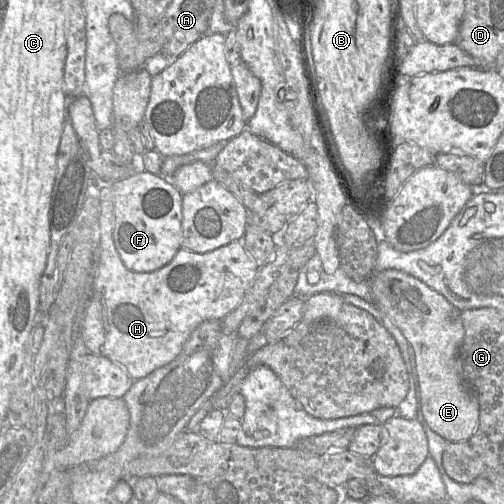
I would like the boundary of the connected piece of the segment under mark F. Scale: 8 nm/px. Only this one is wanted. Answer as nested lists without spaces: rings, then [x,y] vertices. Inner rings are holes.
[[[93,170],[89,184],[102,188],[111,186],[114,192],[114,244],[123,264],[134,272],[153,272],[168,265],[182,247],[182,192],[162,175],[147,171],[134,173],[120,180],[104,179]]]

